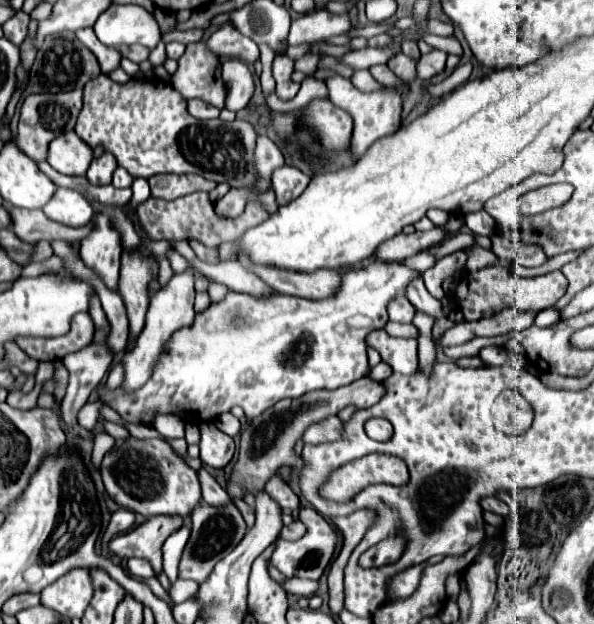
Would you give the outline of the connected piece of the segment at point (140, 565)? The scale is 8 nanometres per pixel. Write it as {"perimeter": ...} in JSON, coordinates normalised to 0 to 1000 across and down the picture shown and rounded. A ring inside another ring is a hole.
{"perimeter":[[[219,894],[214,899],[214,907],[219,917],[229,925],[253,926],[259,923],[259,915],[247,897]]]}

